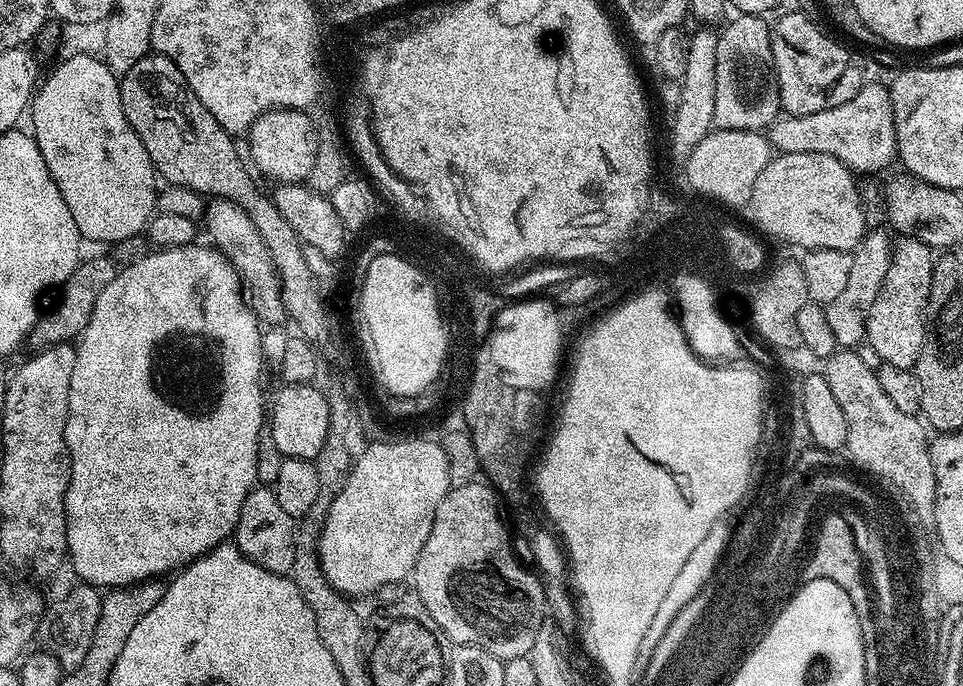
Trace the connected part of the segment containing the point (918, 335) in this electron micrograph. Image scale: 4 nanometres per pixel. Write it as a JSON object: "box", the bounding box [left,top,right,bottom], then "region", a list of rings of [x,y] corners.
{"box":[866,234,933,368],"region":[[[908,234],[895,241],[892,261],[881,290],[870,308],[866,342],[890,366],[912,368],[918,354],[926,347],[926,309],[932,281],[933,249]]]}

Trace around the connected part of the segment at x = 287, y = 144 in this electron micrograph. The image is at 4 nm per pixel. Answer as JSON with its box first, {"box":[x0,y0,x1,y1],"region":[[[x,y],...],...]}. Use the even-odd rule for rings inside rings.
{"box":[246,108,318,185],"region":[[[271,108],[255,120],[246,133],[248,152],[256,168],[277,185],[307,181],[318,151],[316,125],[307,111],[299,108]]]}

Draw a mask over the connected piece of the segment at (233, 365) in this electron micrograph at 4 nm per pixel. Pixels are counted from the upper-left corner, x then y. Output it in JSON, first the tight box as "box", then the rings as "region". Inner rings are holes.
{"box":[64,242,266,590],"region":[[[193,242],[177,248],[152,250],[138,258],[138,262],[123,265],[114,280],[98,294],[89,324],[75,345],[74,374],[70,374],[70,406],[64,427],[70,458],[70,482],[64,495],[67,559],[70,564],[72,560],[72,568],[83,583],[100,590],[125,588],[128,584],[160,578],[165,575],[163,572],[175,573],[225,543],[235,533],[242,502],[246,502],[249,492],[258,484],[256,459],[259,438],[266,428],[266,398],[264,402],[264,388],[260,385],[260,375],[266,372],[260,341],[262,328],[242,295],[242,281],[235,266],[215,247],[207,247]]]}

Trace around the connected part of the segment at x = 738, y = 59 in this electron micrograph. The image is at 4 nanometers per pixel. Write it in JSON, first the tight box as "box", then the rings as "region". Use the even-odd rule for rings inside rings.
{"box":[714,14,782,131],"region":[[[736,14],[733,17],[718,32],[718,62],[714,74],[715,127],[730,131],[764,130],[782,112],[770,24],[760,14]]]}

